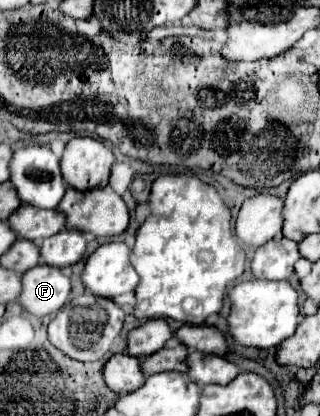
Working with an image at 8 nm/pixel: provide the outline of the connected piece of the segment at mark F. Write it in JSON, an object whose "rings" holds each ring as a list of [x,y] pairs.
{"rings":[[[41,264],[23,274],[23,292],[19,304],[33,316],[55,314],[65,306],[71,294],[71,278],[59,268]]]}

